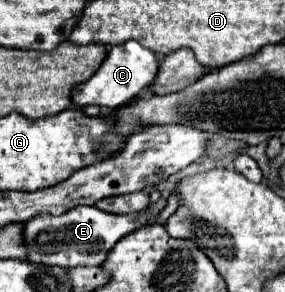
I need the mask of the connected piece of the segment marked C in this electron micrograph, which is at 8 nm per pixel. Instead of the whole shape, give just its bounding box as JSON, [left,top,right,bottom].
[71,41,159,109]

